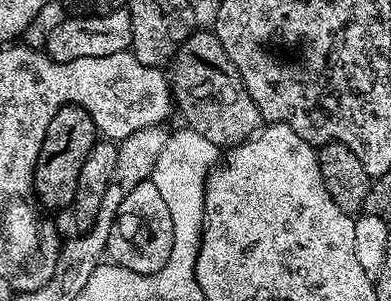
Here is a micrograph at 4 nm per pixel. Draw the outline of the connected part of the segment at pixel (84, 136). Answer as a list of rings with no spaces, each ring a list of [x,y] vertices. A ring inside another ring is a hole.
[[[63,105],[54,111],[54,119],[50,119],[50,127],[46,127],[46,139],[42,139],[38,163],[32,176],[32,192],[43,208],[45,205],[48,209],[67,210],[71,206],[82,163],[86,163],[86,155],[90,155],[97,140],[96,124],[81,105]]]

